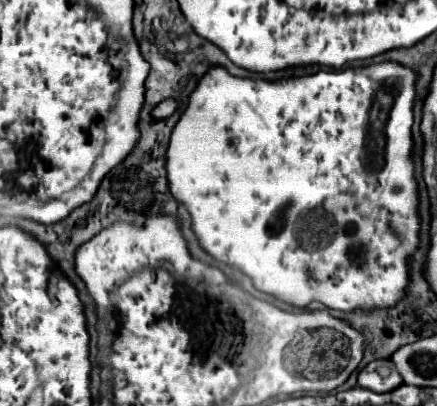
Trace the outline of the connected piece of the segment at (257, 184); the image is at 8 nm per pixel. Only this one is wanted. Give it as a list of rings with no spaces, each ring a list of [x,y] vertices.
[[[396,61],[372,63],[368,67],[348,67],[344,71],[318,71],[314,75],[288,77],[280,81],[234,77],[220,65],[212,67],[212,71],[208,71],[200,83],[196,83],[194,93],[190,93],[184,115],[180,115],[176,129],[172,129],[166,155],[168,191],[172,191],[172,197],[176,197],[176,201],[182,203],[190,213],[190,227],[198,239],[198,245],[212,259],[236,267],[250,277],[258,291],[298,309],[306,309],[310,303],[322,303],[328,309],[350,313],[356,309],[372,311],[400,303],[400,299],[404,299],[404,291],[408,291],[410,257],[420,247],[420,199],[412,159],[412,109],[416,101],[416,81],[418,73]]]

